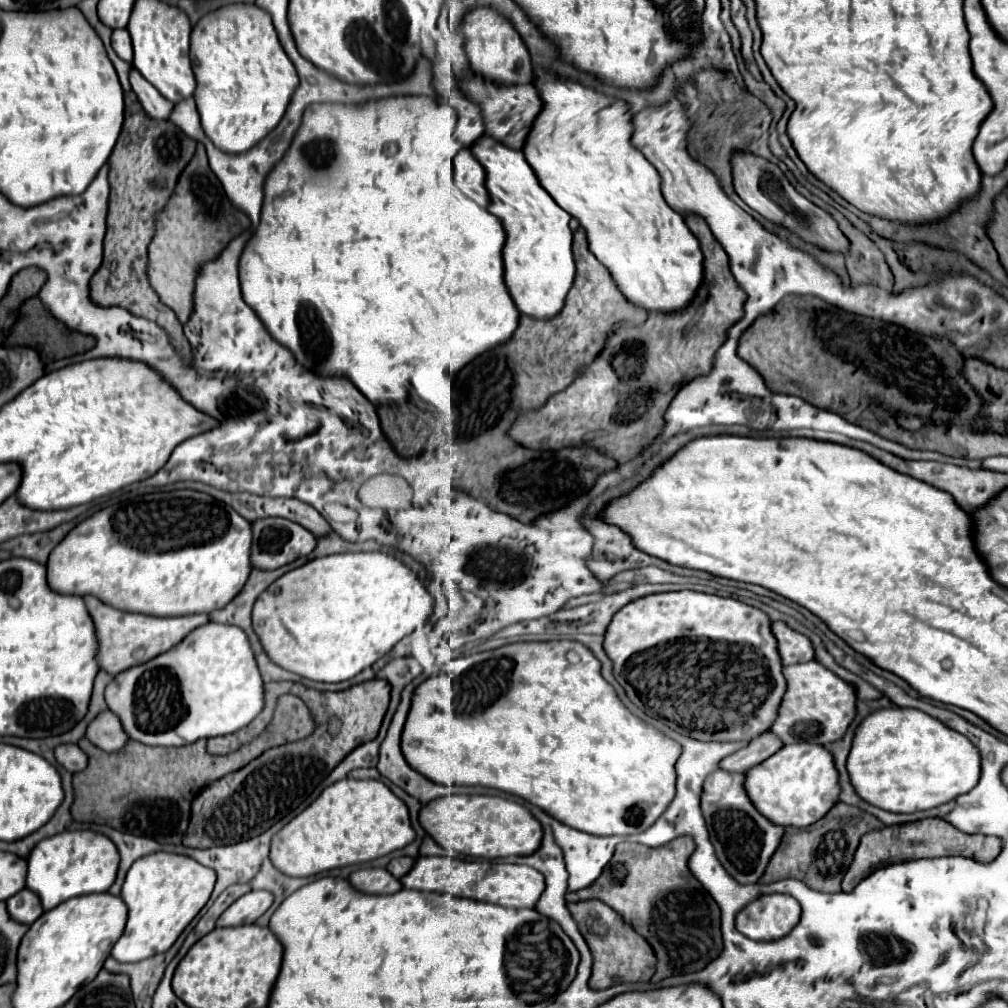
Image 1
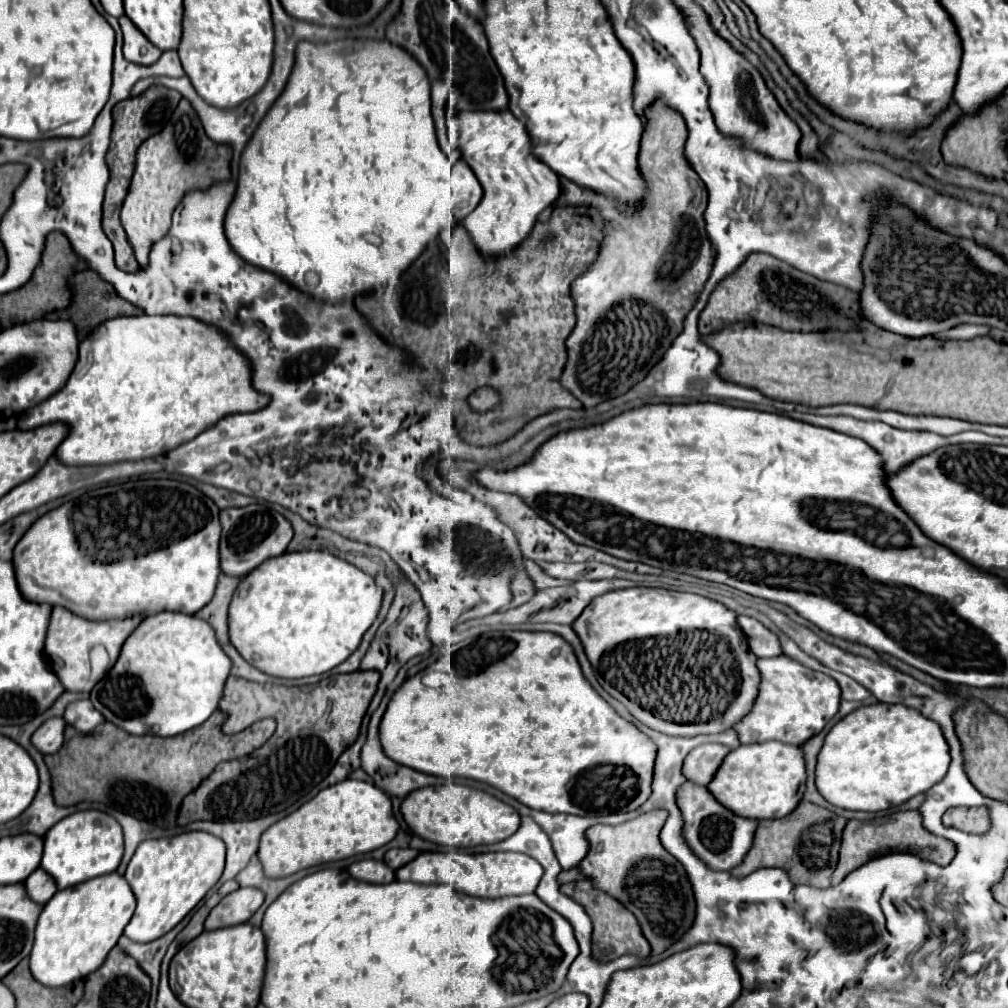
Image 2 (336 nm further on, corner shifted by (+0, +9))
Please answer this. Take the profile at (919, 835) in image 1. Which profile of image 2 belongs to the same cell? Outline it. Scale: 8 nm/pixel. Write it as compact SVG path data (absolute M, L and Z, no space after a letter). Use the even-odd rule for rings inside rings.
M918 810L894 812L894 814L888 814L882 818L874 818L874 820L850 820L844 828L844 834L842 834L840 860L838 860L838 866L832 874L832 884L840 884L852 870L860 868L862 864L866 864L872 858L878 858L878 856L884 856L890 852L908 852L908 854L914 854L922 860L934 862L938 866L946 866L952 862L956 848L950 840L930 834L922 826L922 818L920 818Z

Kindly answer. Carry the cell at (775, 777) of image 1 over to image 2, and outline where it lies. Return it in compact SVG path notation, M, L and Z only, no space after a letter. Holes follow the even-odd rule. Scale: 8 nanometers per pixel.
M762 742L744 744L736 750L730 750L708 788L710 794L736 816L762 820L784 818L786 814L790 814L802 800L802 790L806 788L804 782L806 770L802 750L798 750L798 746L786 746L782 742Z

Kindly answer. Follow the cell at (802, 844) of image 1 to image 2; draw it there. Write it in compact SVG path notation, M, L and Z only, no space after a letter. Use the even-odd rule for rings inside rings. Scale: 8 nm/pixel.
M806 800L780 820L760 820L754 836L754 844L744 856L744 860L730 870L732 876L742 878L752 874L758 868L784 868L794 884L808 884L814 888L828 888L830 876L838 862L838 850L842 840L842 830L846 826L846 818L832 814L826 808L814 806Z

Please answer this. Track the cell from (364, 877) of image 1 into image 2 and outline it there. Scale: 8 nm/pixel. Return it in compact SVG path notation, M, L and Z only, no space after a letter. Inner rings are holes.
M358 860L348 868L348 872L356 880L372 884L390 884L396 880L394 870L390 870L384 862L378 860Z

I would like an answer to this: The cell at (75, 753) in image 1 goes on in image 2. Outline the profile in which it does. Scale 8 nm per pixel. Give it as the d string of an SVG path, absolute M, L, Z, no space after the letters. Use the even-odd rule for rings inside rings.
M50 718L46 720L34 734L32 734L32 744L38 752L42 754L54 754L60 750L64 742L64 726L66 722L62 718Z

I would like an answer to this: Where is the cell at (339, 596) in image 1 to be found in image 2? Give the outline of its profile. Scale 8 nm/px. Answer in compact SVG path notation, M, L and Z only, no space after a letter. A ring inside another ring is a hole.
M286 552L244 576L228 608L228 636L254 668L276 678L324 674L354 652L380 610L382 590L356 566L326 552Z

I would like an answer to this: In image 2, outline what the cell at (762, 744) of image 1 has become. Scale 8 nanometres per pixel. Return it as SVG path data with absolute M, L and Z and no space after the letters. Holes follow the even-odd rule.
M702 744L686 756L682 774L690 782L706 786L712 780L712 776L716 774L718 766L722 764L722 760L728 752L730 752L730 748L726 748L722 744Z

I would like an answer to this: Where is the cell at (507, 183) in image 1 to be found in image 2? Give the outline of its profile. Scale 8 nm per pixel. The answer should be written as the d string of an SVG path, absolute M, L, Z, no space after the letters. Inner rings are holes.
M462 110L456 116L460 126L460 152L462 160L474 170L478 182L484 188L484 198L474 210L474 214L466 216L460 224L470 232L478 250L488 256L500 256L506 250L516 248L532 230L538 214L552 206L554 198L560 194L560 182L554 170L548 164L538 160L532 152L532 142L526 126L510 112L510 110Z

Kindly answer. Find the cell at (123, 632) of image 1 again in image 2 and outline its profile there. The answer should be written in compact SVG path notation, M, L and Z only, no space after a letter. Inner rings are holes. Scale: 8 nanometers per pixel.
M60 606L52 608L50 614L50 626L46 630L46 644L44 644L44 652L48 656L48 664L54 670L56 678L60 680L60 684L64 686L66 692L90 692L98 680L92 678L92 670L90 670L90 648L96 644L102 644L108 650L110 656L110 664L116 662L118 652L124 644L124 640L130 636L130 632L134 630L134 626L138 626L138 622L142 620L142 616L134 616L134 618L124 618L124 620L106 620L106 622L90 622L84 620L76 614L72 614L70 610L64 610Z

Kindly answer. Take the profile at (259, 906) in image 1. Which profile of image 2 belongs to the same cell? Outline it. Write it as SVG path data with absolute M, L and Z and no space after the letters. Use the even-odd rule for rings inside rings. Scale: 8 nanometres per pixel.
M238 888L228 894L204 922L204 930L218 930L226 926L236 926L248 922L248 918L262 906L264 894L256 888Z

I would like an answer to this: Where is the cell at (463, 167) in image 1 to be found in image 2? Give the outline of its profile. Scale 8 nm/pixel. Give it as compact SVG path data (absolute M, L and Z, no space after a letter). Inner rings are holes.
M458 160L452 168L452 192L458 196L458 204L460 204L460 212L454 214L456 220L466 218L482 200L482 186L478 182L478 178L474 176L474 172L470 170L470 166L464 160Z

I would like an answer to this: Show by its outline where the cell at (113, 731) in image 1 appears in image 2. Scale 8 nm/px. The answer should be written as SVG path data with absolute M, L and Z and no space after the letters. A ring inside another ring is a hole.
M76 700L68 704L62 718L66 720L66 724L72 724L82 734L90 734L98 724L104 722L102 714L98 714L90 700Z

